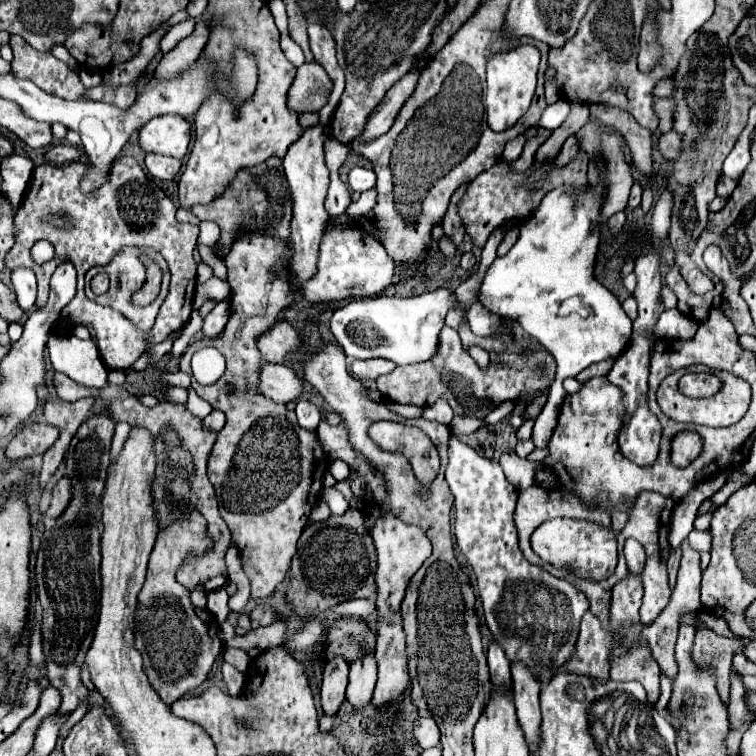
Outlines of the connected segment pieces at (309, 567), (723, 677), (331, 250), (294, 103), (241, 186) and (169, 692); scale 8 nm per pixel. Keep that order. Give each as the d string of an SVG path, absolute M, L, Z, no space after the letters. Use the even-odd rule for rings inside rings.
M349 509L345 515L331 515L329 519L309 523L303 529L289 569L291 581L287 601L301 619L309 619L343 601L375 599L375 569L377 553L365 517L357 509Z
M689 613L680 619L681 624L692 625L697 631L693 645L693 659L699 667L709 667L717 677L717 691L725 707L729 707L729 673L731 659L745 641L743 639L727 639L705 626L697 625L697 613Z
M359 225L347 229L325 229L319 247L317 273L309 281L303 281L299 291L311 303L373 297L393 285L393 275L395 261L391 261L383 245Z
M305 63L297 69L297 77L287 91L287 109L295 113L321 111L331 93L331 79L319 63Z
M271 157L263 165L257 165L257 167L239 169L235 175L235 181L231 181L225 189L227 191L223 191L223 195L215 197L209 205L193 205L189 209L197 219L213 221L219 225L221 235L213 249L213 253L219 259L223 259L231 251L231 245L235 243L237 235L247 233L247 229L251 229L251 233L255 231L255 233L261 233L267 237L279 237L281 241L285 241L289 237L293 205L291 205L291 191L285 181L285 173L283 173L279 157L277 159Z
M191 511L189 517L179 517L157 535L155 547L149 557L147 579L137 595L137 613L135 613L135 649L143 655L143 669L149 677L151 687L159 697L171 705L183 693L195 689L207 679L209 669L213 667L223 645L217 637L217 621L207 611L201 615L195 611L195 605L189 599L189 591L175 581L175 571L183 565L185 557L195 551L203 553L207 549L207 525L199 511ZM165 635L177 635L175 641ZM167 657L173 657L171 671L165 673Z

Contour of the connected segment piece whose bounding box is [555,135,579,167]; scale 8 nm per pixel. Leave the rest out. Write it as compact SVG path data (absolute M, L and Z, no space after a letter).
M575 135L569 136L563 144L560 153L555 158L555 165L557 165L557 167L566 165L573 157L575 157L578 151L579 145Z

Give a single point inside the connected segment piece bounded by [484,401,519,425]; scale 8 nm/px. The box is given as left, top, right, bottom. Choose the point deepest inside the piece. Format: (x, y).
(505, 409)

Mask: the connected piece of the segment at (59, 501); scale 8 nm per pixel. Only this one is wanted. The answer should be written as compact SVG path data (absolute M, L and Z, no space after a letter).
M63 477L55 487L53 487L53 497L51 497L51 505L47 509L47 515L51 517L59 517L65 507L69 505L71 501L71 483L67 477Z

